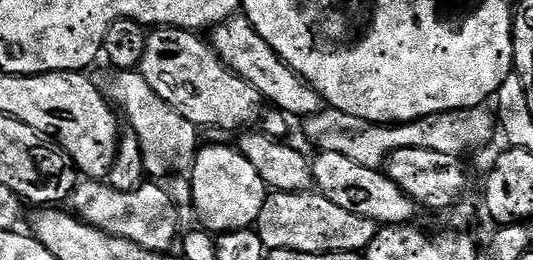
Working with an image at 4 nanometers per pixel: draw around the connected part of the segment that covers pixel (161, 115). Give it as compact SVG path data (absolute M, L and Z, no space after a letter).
M141 70L114 71L111 81L112 99L115 104L130 118L129 130L140 141L140 149L144 149L144 169L151 180L157 181L169 174L186 173L191 170L200 150L198 143L199 128L192 121L180 117L168 101L144 81Z

